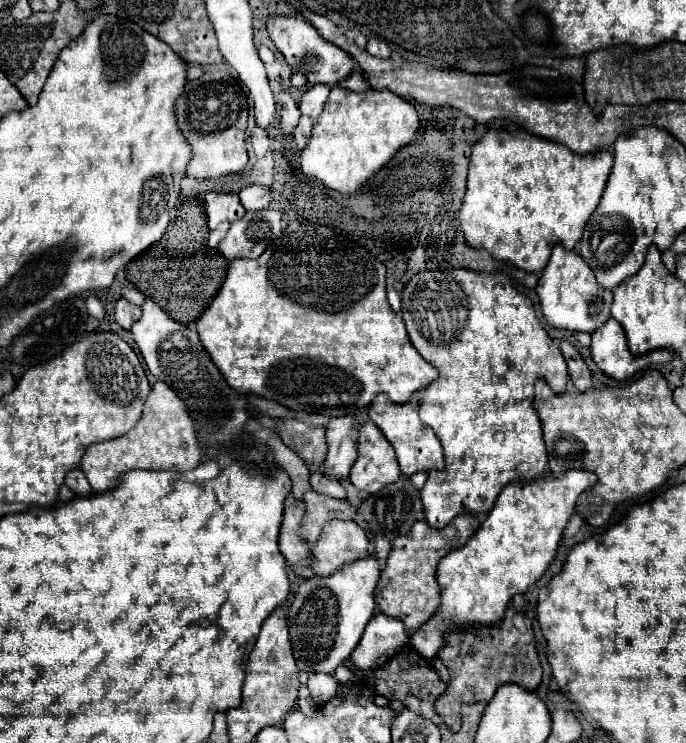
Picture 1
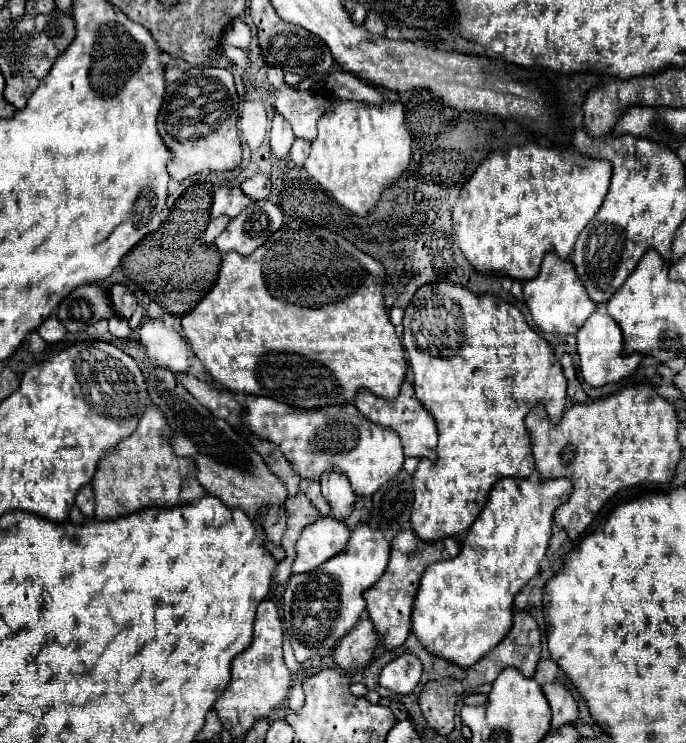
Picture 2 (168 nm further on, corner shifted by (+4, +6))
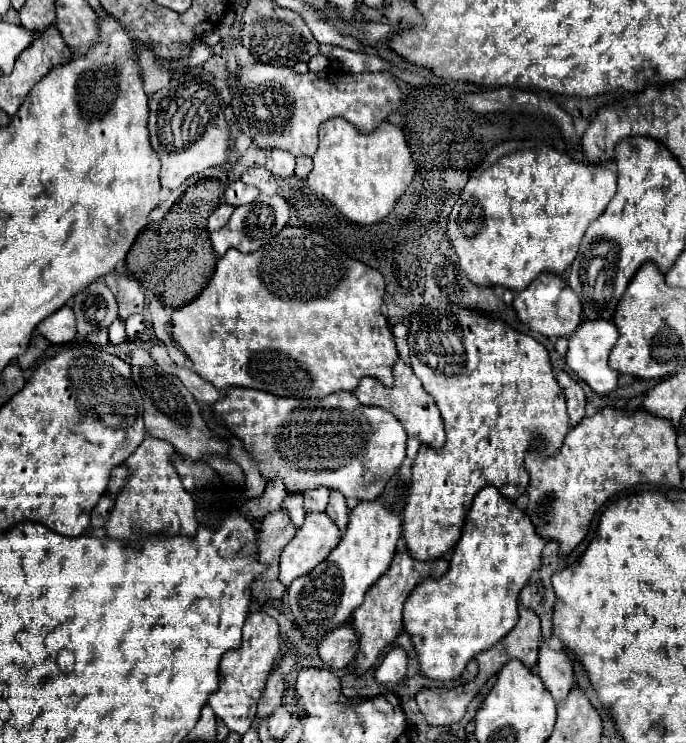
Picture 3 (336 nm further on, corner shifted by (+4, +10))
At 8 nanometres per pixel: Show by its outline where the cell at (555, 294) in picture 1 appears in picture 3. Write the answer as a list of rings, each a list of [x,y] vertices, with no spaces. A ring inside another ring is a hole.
[[[540,274],[526,290],[518,292],[514,298],[514,310],[518,318],[528,324],[534,332],[544,334],[546,338],[568,338],[582,322],[582,308],[578,296],[568,288],[568,282],[556,274]]]

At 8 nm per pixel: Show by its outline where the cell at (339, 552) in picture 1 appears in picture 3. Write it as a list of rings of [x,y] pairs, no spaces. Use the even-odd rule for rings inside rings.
[[[308,512],[302,528],[282,550],[278,580],[284,586],[290,586],[292,580],[312,572],[336,548],[340,536],[342,532],[336,530],[330,516]]]

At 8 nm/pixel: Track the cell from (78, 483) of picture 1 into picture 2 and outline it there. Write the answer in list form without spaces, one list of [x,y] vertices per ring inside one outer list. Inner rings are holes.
[[[86,484],[86,486],[82,486],[78,490],[78,494],[76,494],[76,506],[80,508],[80,512],[84,516],[88,516],[88,518],[94,516],[94,496],[92,496],[92,486],[90,484]]]

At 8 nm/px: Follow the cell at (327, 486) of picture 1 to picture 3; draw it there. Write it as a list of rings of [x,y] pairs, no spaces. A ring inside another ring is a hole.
[[[316,488],[312,492],[304,492],[306,512],[324,512],[328,504],[328,496],[330,496],[328,488]]]

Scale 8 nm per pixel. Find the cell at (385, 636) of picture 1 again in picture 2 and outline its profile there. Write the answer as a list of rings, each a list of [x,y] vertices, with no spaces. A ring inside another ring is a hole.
[[[362,618],[360,624],[340,642],[334,650],[334,662],[342,670],[356,670],[374,660],[374,654],[380,646],[380,636],[374,630],[370,618]]]

